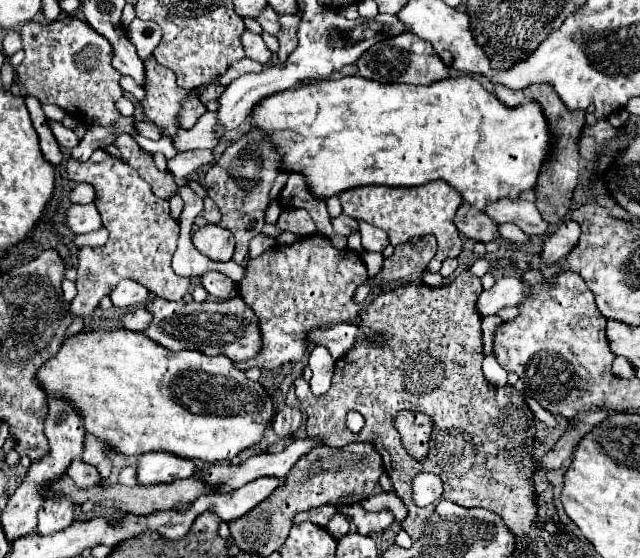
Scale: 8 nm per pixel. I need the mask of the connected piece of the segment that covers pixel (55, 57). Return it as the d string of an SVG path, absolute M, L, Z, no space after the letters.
M64 16L62 20L54 20L48 24L26 22L20 28L20 34L22 34L26 58L18 66L18 82L22 84L24 92L36 96L42 104L60 106L64 112L68 112L76 122L80 122L84 126L94 126L94 124L112 126L120 118L120 112L116 110L114 102L118 98L122 98L124 94L118 86L120 72L116 72L110 64L112 62L112 46L110 46L110 42L106 42L106 38L102 38L94 28L90 28L78 16Z

